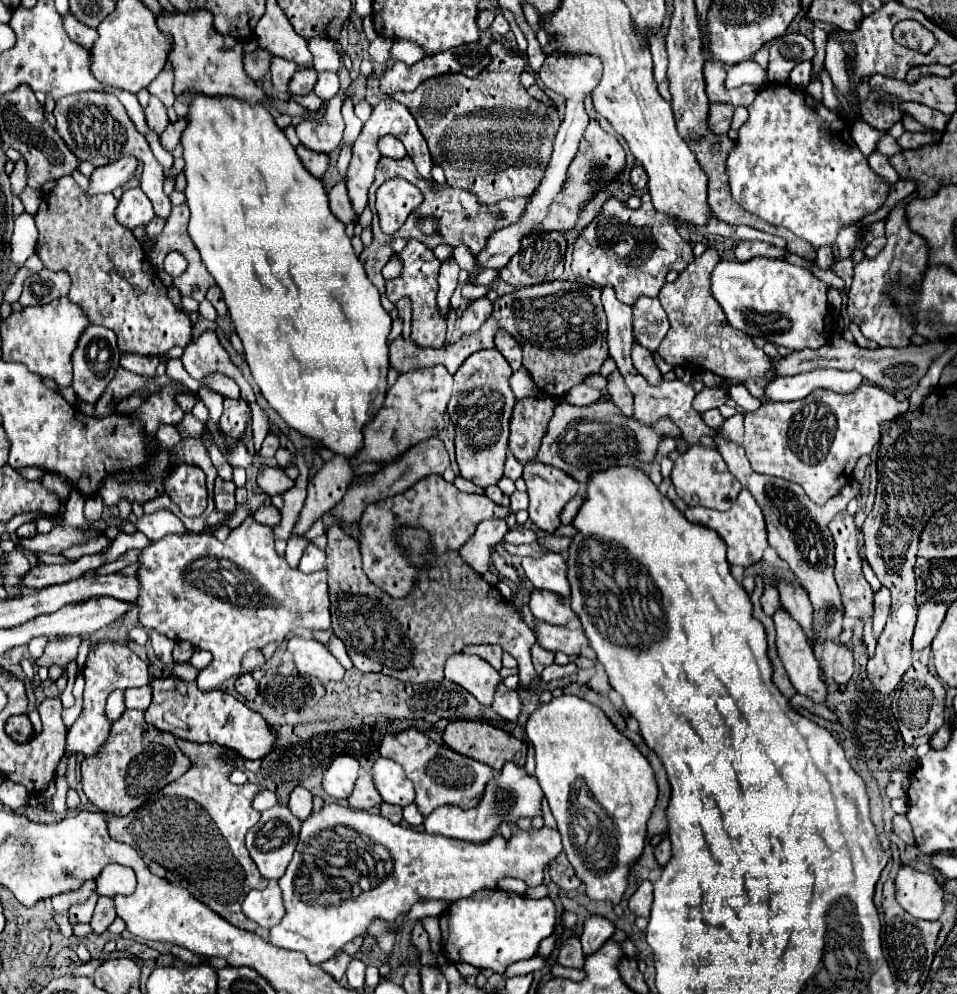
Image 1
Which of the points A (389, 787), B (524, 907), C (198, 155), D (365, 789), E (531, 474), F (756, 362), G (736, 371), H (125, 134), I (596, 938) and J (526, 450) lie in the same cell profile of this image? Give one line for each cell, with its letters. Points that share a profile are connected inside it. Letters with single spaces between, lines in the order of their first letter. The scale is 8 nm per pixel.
A
B
C
D
E
F G
H
I
J

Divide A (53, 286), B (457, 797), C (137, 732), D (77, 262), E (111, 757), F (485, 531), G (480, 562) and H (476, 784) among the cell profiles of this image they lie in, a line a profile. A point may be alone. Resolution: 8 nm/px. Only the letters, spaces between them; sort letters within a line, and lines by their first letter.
A
B H
C E
D
F G

